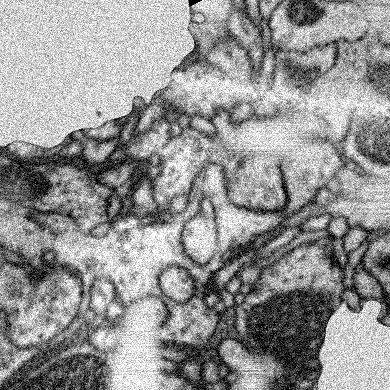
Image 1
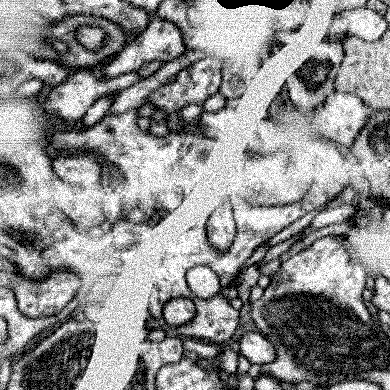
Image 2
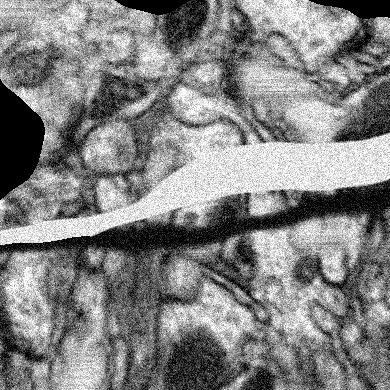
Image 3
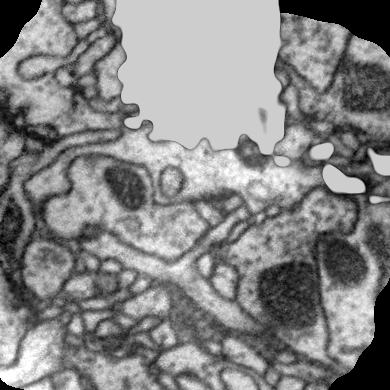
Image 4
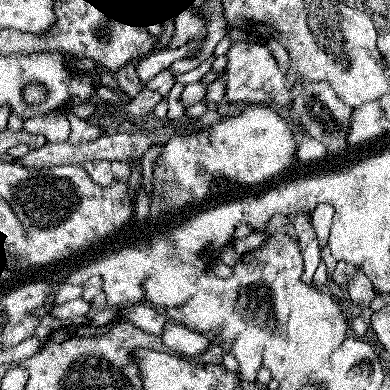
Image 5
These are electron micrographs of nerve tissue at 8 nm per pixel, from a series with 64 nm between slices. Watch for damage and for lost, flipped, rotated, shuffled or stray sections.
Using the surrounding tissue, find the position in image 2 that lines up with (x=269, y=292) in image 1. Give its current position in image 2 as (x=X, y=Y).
(x=288, y=284)

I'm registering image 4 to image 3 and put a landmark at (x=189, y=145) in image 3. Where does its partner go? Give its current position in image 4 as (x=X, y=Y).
(x=87, y=201)

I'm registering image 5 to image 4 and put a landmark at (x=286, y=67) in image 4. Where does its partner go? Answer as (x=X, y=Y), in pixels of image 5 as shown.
(x=182, y=354)

